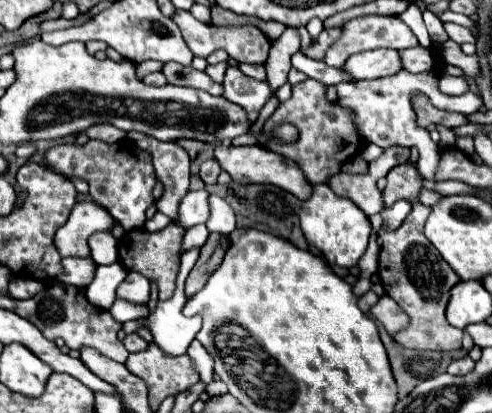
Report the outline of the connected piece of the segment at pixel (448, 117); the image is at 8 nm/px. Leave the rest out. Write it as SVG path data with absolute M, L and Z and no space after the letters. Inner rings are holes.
M414 93L412 97L414 113L416 113L416 123L424 129L432 125L444 125L444 127L460 127L466 123L466 117L462 113L450 113L450 111L440 111L434 105L430 105L428 97L422 97L422 93Z

